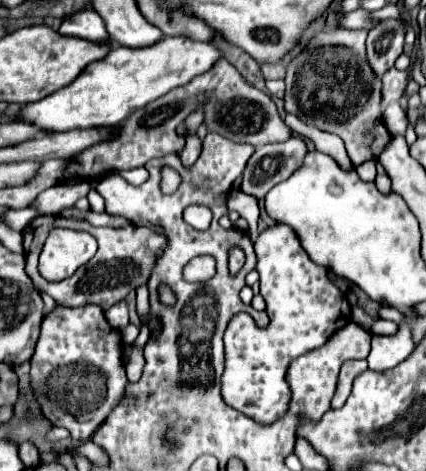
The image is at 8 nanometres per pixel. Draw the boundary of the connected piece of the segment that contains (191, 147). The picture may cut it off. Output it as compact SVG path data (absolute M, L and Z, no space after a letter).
M189 136L183 152L179 154L183 166L185 166L185 168L191 168L191 166L195 164L195 160L199 158L199 152L201 152L201 140L199 140L197 136Z

